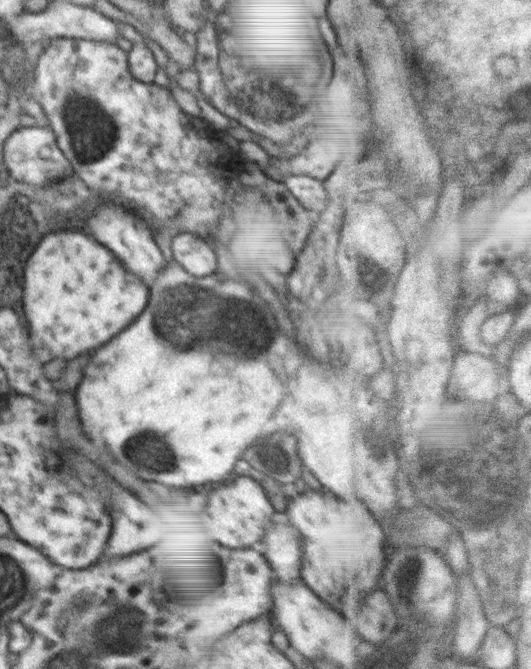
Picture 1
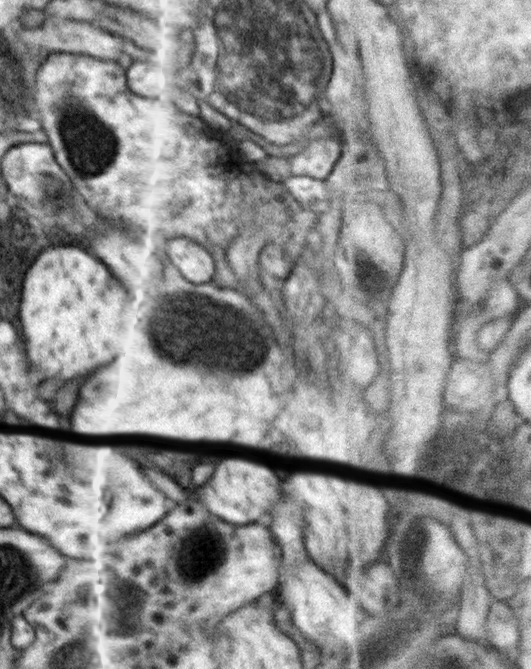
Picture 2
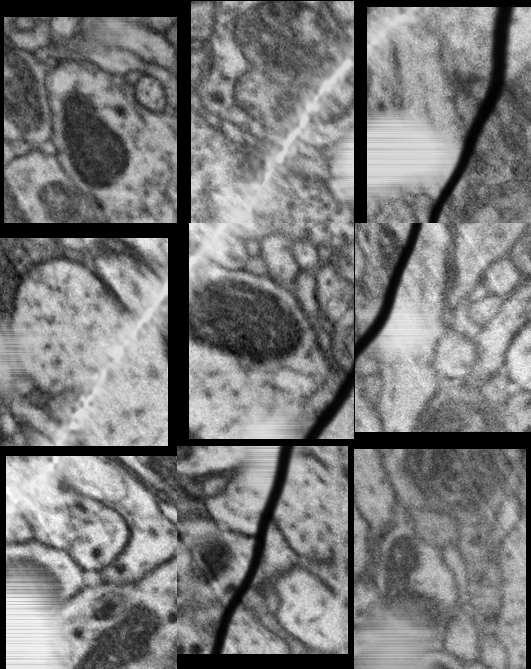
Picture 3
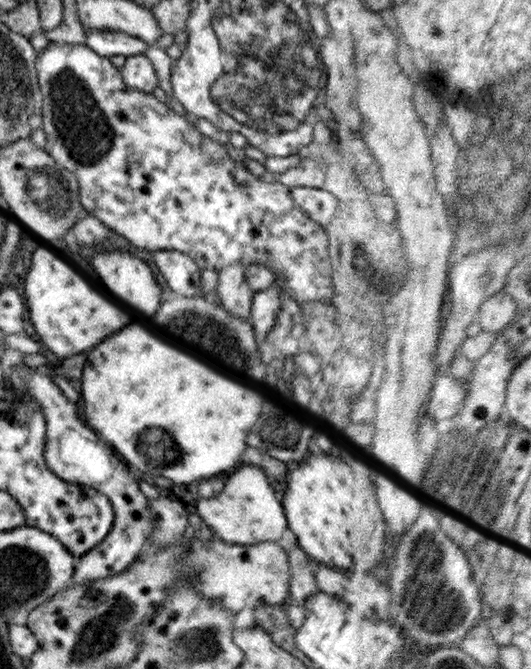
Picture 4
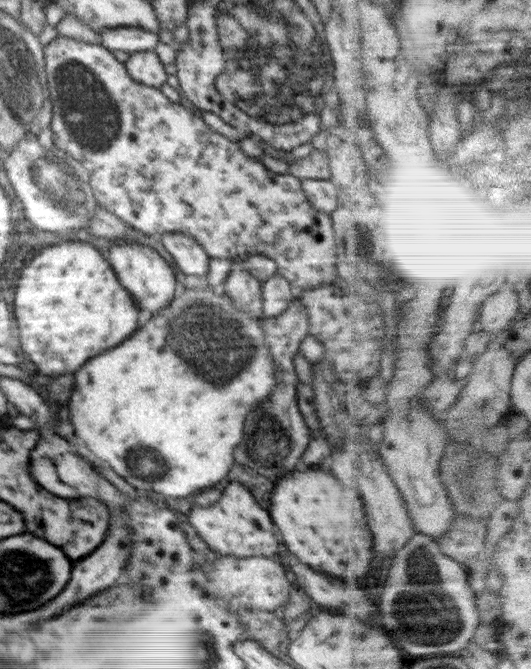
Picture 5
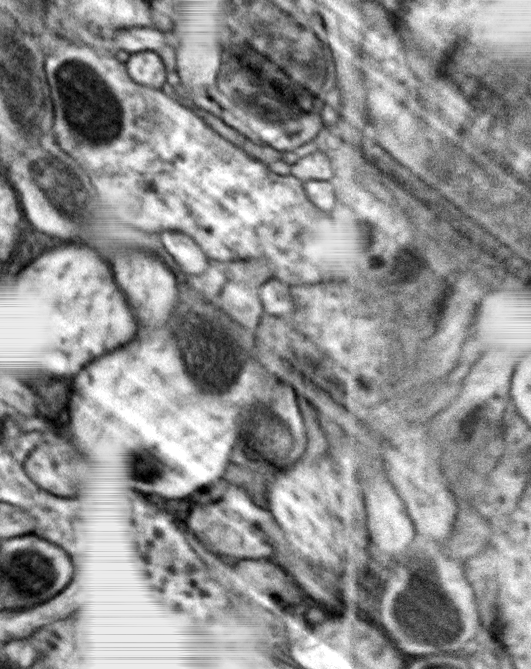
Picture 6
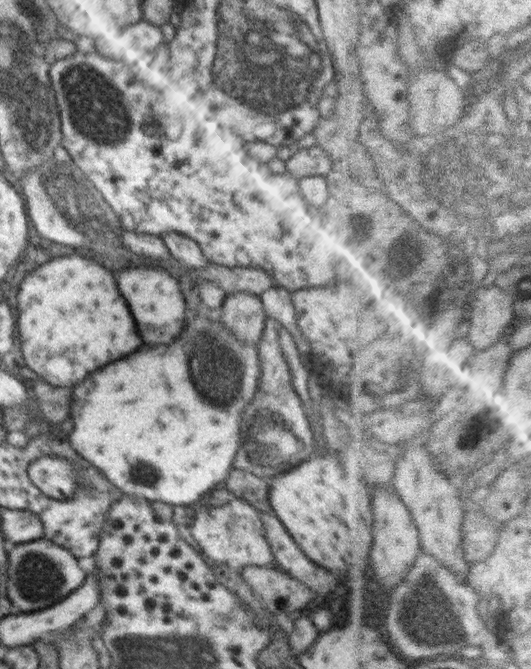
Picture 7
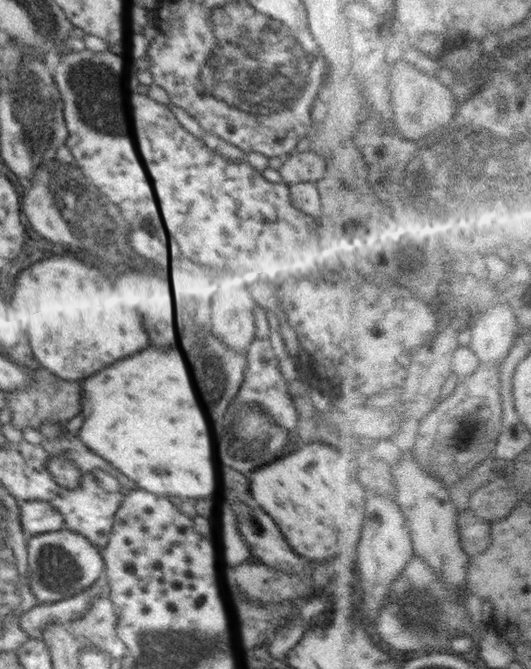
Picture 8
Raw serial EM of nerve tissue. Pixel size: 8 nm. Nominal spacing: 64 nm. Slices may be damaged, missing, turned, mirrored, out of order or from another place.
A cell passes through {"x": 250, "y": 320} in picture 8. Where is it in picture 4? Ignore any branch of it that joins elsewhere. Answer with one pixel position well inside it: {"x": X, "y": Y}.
{"x": 233, "y": 293}

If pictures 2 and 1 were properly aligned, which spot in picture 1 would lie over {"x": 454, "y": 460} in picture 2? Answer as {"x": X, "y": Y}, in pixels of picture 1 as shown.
{"x": 457, "y": 448}

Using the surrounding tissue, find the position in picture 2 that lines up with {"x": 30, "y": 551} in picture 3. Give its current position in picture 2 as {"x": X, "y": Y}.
{"x": 15, "y": 536}

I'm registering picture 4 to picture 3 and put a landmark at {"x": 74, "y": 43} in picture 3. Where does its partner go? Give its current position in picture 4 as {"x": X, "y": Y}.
{"x": 63, "y": 24}

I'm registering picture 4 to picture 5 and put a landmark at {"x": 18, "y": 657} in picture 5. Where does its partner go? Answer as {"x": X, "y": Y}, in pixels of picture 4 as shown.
{"x": 21, "y": 653}

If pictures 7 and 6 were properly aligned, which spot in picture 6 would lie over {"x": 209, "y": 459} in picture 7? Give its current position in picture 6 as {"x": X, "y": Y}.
{"x": 204, "y": 454}

